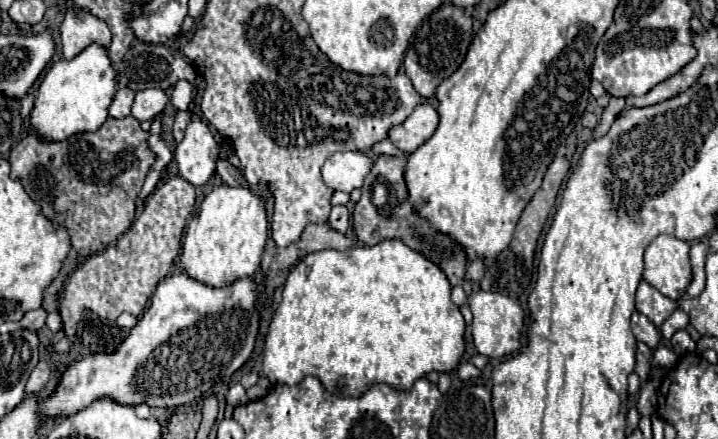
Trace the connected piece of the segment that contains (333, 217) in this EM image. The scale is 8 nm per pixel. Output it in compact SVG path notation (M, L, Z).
M339 205L339 207L333 207L331 209L329 225L331 225L331 229L335 229L339 233L345 233L347 231L347 227L349 227L349 211L347 211L345 205Z

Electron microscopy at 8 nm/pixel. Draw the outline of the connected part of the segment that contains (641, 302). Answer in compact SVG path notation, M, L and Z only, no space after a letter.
M647 281L639 283L637 289L637 301L635 307L639 313L643 313L645 317L649 317L657 327L677 309L677 303L671 301L669 297L661 295L653 285L649 285Z

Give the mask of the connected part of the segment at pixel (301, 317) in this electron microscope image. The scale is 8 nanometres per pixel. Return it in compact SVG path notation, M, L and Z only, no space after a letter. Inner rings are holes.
M387 239L387 241L381 241L381 245L377 243L371 247L363 245L363 247L351 247L345 251L333 251L333 249L315 251L297 263L297 267L289 273L285 281L283 299L277 305L273 323L269 325L269 335L265 339L265 351L263 351L263 373L271 383L285 383L285 385L297 385L299 381L303 381L303 377L315 375L321 381L321 385L327 389L327 393L335 397L361 397L373 383L375 385L385 383L393 389L405 391L405 389L411 389L417 379L421 379L431 371L451 373L457 369L463 353L465 353L465 319L459 307L453 305L451 301L451 285L447 281L447 275L439 269L439 265L429 261L423 253L413 251L399 239Z

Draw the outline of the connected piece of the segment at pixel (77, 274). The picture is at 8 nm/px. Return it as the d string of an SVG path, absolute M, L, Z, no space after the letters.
M169 177L161 183L145 201L143 213L135 219L131 229L117 239L115 245L107 247L101 253L91 255L79 269L75 269L65 289L59 295L59 313L63 317L65 339L53 343L49 351L65 353L77 341L77 323L81 319L83 309L95 311L101 319L115 321L123 311L141 315L151 299L155 287L161 279L165 279L175 259L181 253L181 237L187 223L187 217L195 209L195 187L181 177Z

